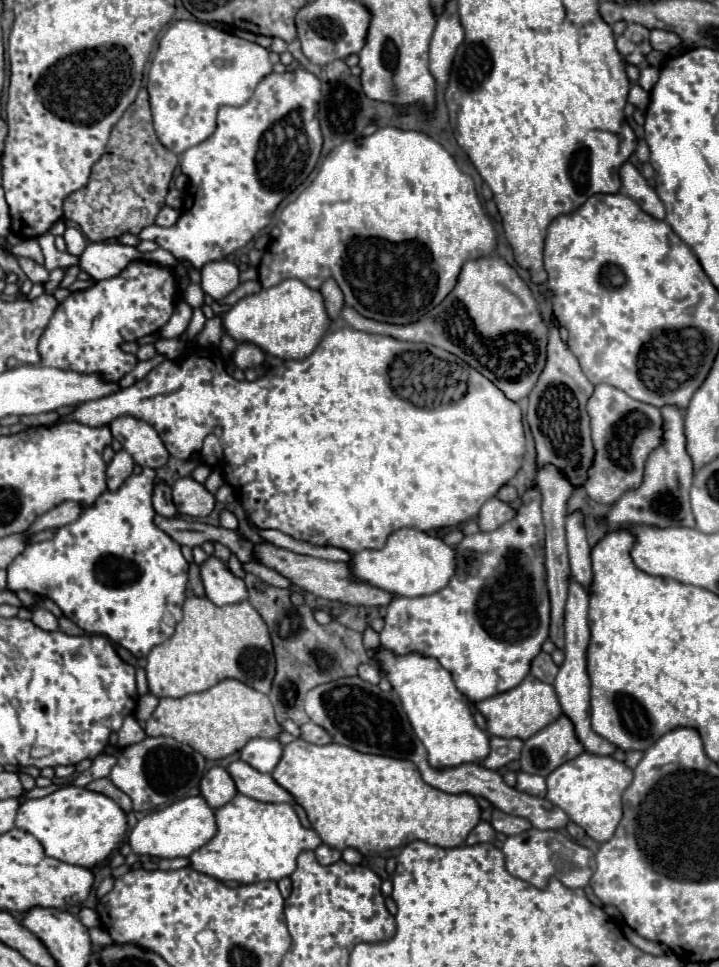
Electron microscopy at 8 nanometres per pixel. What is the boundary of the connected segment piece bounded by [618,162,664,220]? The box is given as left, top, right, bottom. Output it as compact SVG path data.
M624 162L620 166L618 174L622 180L622 192L626 192L630 198L634 198L644 212L648 212L650 216L654 216L658 220L664 220L664 204L660 202L654 188L650 188L648 182L644 180L644 176L636 170L636 166L632 162Z

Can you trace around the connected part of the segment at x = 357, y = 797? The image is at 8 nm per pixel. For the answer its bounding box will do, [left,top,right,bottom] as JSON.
[272,738,480,857]

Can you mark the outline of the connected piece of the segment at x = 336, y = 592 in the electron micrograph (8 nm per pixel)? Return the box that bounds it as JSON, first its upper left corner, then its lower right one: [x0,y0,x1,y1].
[254,542,394,606]

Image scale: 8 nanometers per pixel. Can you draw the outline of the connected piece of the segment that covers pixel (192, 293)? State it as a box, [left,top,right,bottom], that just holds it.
[184,284,204,308]

